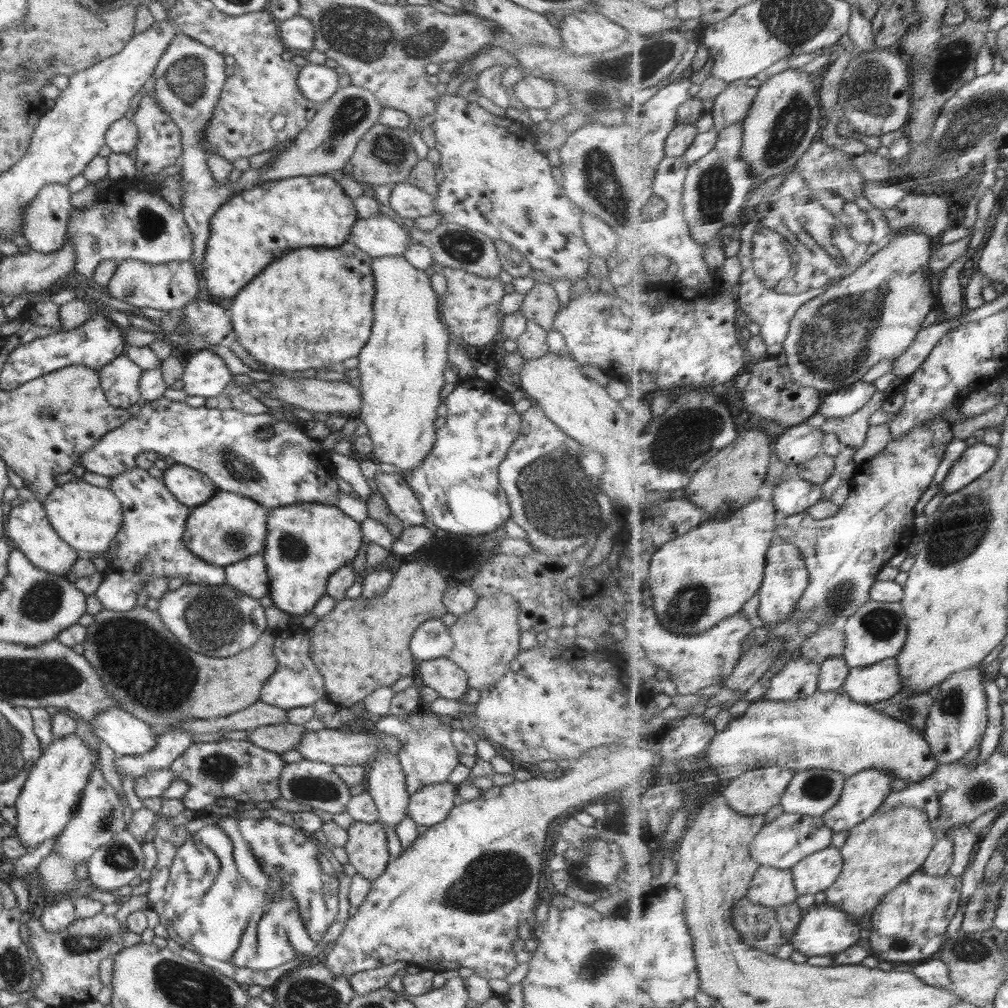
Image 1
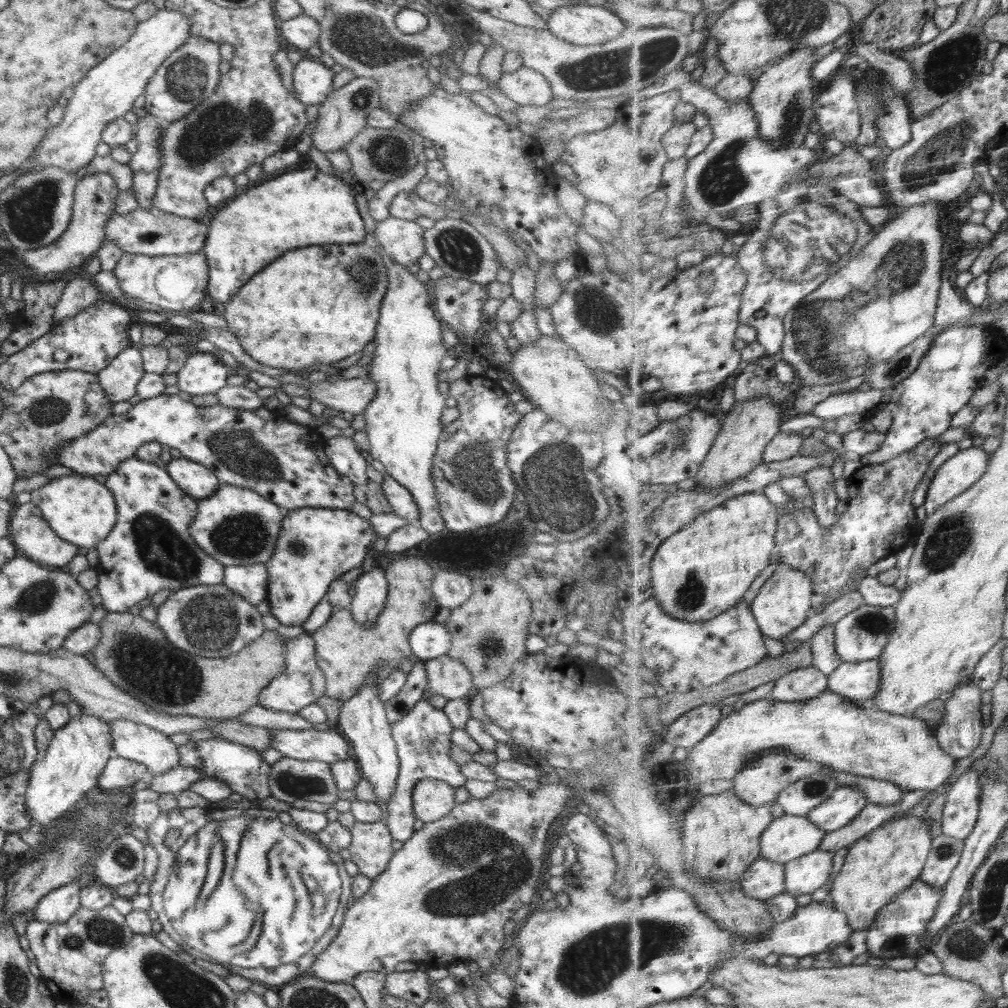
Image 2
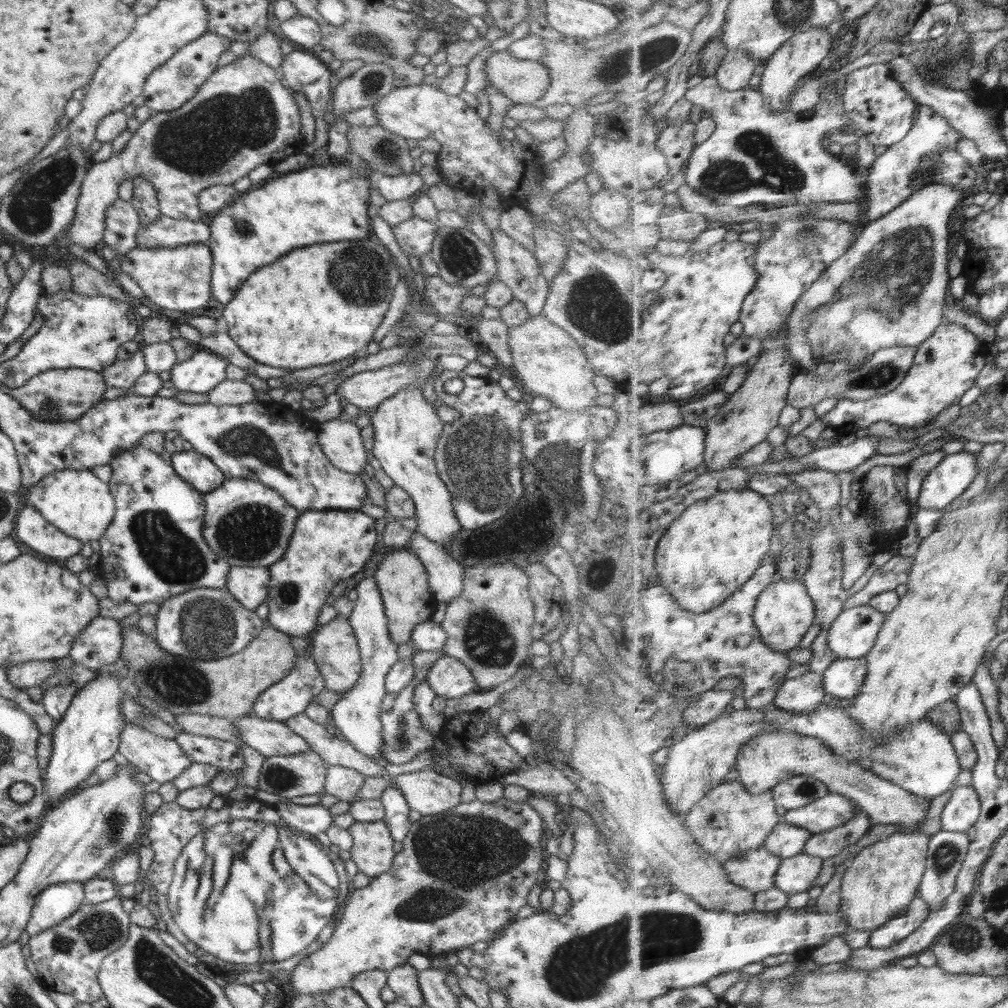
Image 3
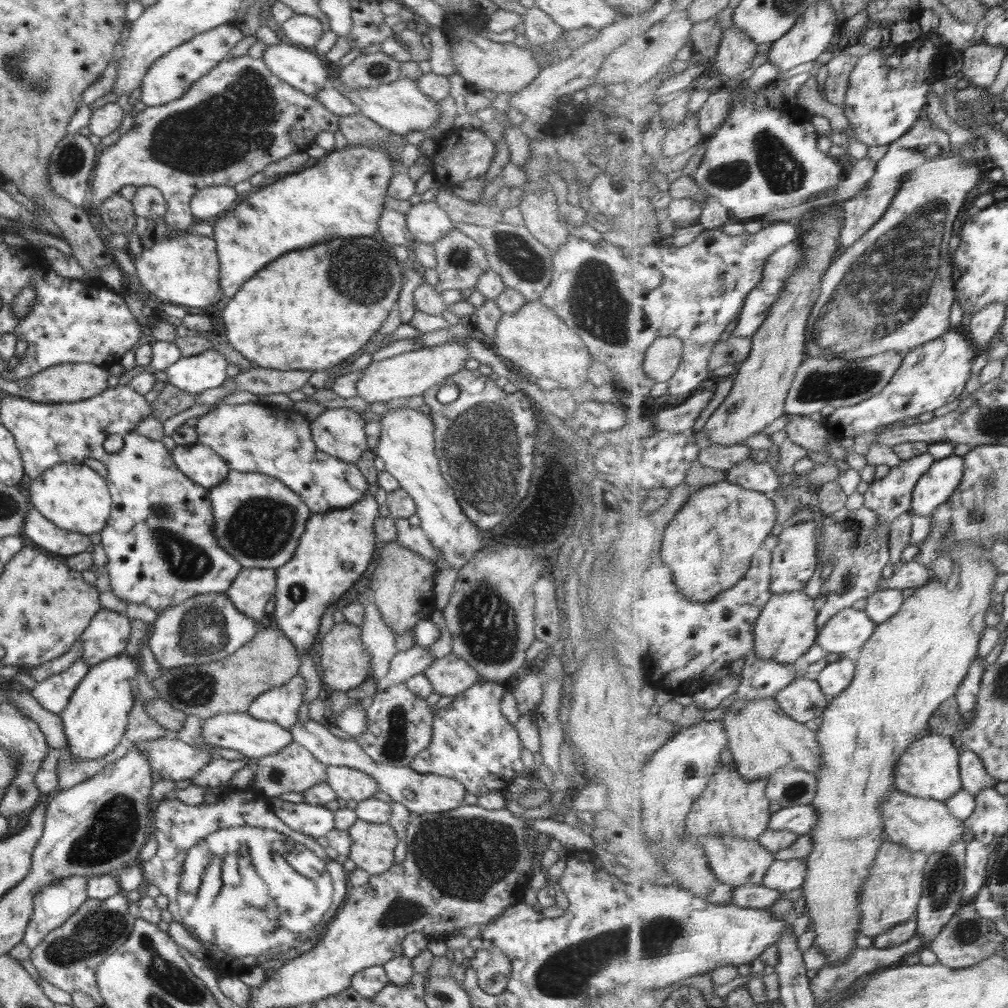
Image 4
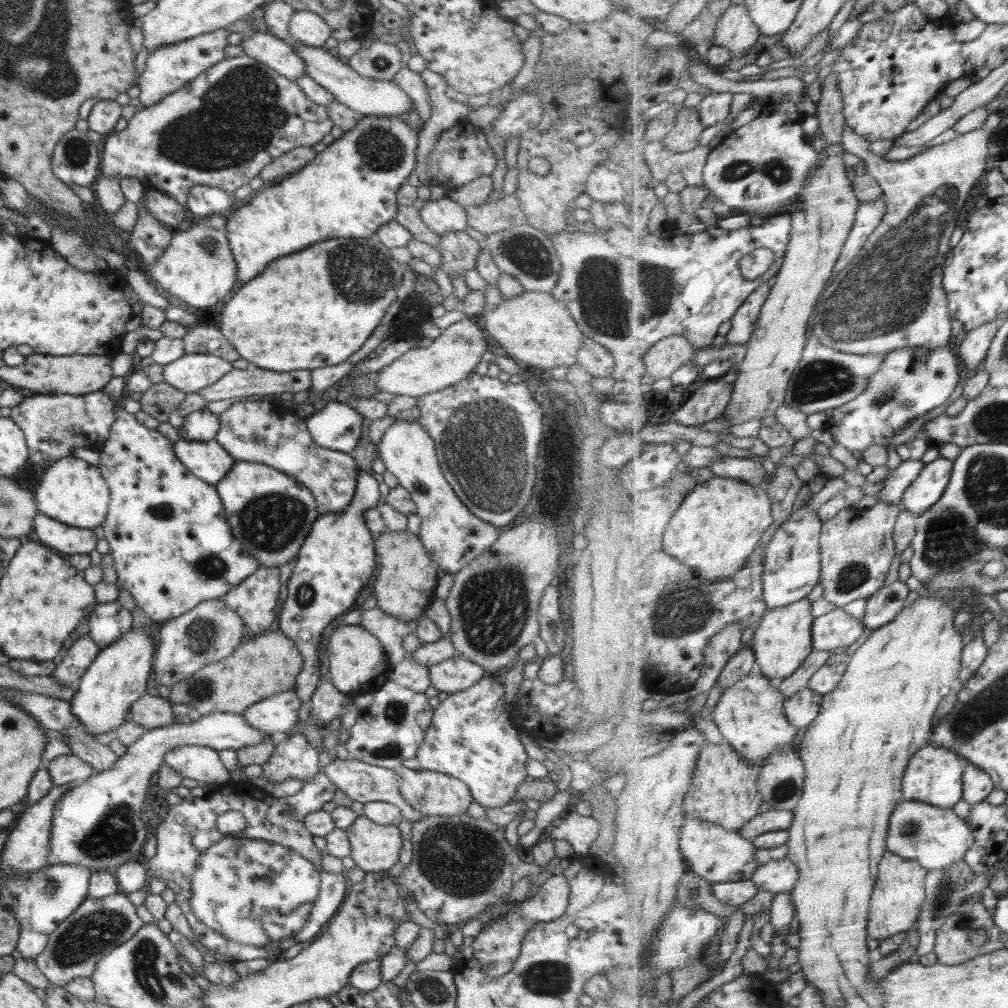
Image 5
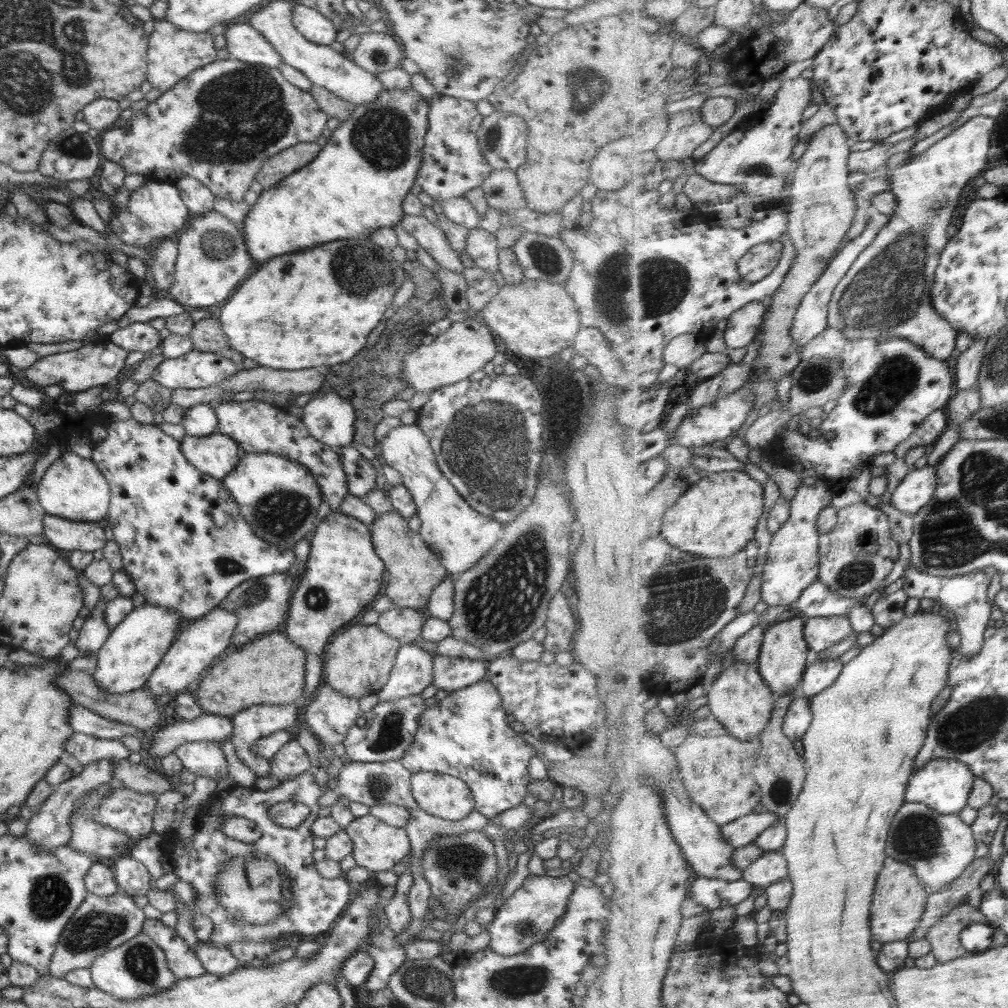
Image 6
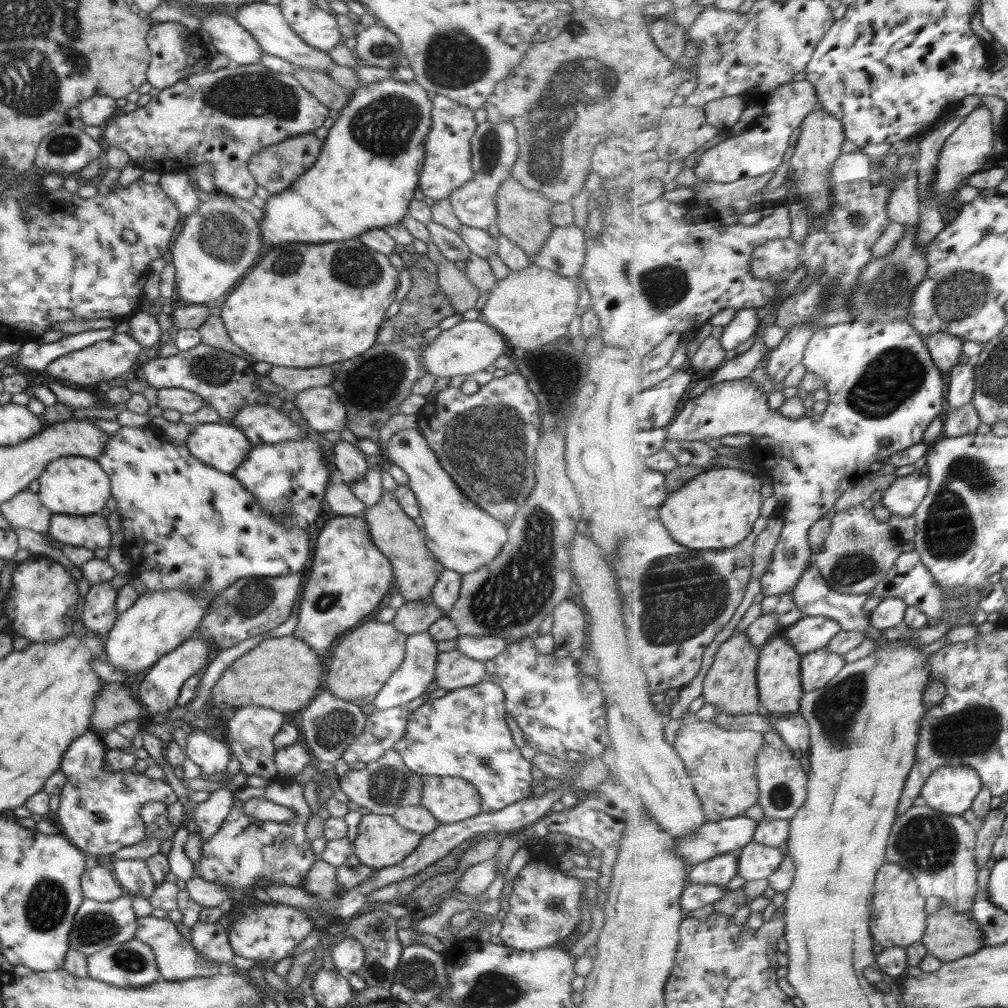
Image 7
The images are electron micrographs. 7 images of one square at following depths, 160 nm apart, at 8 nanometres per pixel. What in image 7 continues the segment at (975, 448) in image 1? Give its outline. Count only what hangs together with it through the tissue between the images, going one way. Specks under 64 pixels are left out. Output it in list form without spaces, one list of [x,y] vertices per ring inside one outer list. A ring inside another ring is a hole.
[[[915,471],[905,477],[899,477],[883,498],[883,504],[892,512],[902,516],[916,514],[924,499],[928,496],[931,478],[928,472]]]

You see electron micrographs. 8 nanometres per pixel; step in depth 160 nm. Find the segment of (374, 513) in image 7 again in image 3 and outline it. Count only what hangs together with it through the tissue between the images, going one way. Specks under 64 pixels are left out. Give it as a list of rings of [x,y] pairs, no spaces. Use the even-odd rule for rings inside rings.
[[[405,549],[391,550],[374,572],[387,618],[388,636],[397,646],[411,644],[414,628],[431,619],[438,602],[429,587],[428,573],[420,559]]]

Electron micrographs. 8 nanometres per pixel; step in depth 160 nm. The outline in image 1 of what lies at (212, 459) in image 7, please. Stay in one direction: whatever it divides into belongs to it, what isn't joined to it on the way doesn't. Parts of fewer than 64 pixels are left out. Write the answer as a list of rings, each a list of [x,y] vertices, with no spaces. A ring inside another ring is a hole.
[[[174,463],[163,472],[166,488],[186,506],[197,507],[219,490],[208,476],[186,465]]]

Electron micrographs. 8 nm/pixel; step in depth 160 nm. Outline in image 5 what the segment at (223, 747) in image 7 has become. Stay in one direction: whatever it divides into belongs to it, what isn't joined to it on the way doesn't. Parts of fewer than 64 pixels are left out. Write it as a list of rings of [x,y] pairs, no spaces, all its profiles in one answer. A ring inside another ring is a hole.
[[[183,745],[164,755],[164,764],[181,774],[182,778],[192,778],[200,785],[217,787],[230,780],[229,771],[218,753],[206,746]]]

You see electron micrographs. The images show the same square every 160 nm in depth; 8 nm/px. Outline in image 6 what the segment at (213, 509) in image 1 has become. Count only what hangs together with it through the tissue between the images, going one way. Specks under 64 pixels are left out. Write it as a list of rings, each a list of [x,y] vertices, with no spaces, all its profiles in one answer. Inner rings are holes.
[[[240,453],[236,466],[223,478],[228,492],[237,500],[240,507],[240,514],[252,527],[260,538],[267,540],[278,548],[294,548],[296,542],[307,538],[310,540],[317,527],[316,514],[320,506],[322,496],[320,485],[311,475],[311,472],[300,463],[289,460],[288,457],[276,453]]]

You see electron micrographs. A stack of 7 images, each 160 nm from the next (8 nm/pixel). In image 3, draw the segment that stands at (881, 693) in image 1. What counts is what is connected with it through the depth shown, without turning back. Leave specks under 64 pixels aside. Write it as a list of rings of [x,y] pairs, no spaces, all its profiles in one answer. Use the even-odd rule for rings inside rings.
[[[867,657],[838,659],[825,673],[827,693],[838,698],[856,698],[864,690],[868,672]]]

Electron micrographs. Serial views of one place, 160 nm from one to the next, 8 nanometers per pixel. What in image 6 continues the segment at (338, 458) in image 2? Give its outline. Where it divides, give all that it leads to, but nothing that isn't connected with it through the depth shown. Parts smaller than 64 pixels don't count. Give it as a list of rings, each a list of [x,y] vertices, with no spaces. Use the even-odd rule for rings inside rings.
[[[318,390],[301,410],[300,419],[316,440],[335,449],[353,442],[356,410],[349,400]]]

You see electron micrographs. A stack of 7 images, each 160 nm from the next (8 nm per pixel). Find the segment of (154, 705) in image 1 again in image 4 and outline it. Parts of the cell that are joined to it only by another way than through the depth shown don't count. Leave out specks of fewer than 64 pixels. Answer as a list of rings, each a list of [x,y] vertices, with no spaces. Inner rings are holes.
[[[264,624],[249,644],[226,660],[172,669],[160,668],[160,678],[150,684],[157,690],[159,698],[172,708],[187,715],[193,714],[201,720],[222,713],[246,713],[258,695],[283,686],[299,675],[299,657],[292,642],[279,629],[274,630]]]

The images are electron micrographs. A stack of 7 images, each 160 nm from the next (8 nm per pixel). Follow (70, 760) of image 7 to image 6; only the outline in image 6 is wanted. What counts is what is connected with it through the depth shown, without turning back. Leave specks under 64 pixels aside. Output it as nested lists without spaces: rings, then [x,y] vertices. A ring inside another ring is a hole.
[[[119,784],[115,791],[102,799],[93,814],[93,819],[110,828],[126,832],[137,842],[152,831],[152,816],[158,796],[147,795]]]

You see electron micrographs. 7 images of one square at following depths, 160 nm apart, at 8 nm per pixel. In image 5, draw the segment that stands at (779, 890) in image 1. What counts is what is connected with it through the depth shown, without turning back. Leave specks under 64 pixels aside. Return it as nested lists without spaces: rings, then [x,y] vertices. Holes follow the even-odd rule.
[[[686,816],[681,847],[690,869],[712,884],[750,880],[758,867],[762,866],[756,860],[756,851],[759,848],[755,841],[748,840],[739,831],[696,817]]]

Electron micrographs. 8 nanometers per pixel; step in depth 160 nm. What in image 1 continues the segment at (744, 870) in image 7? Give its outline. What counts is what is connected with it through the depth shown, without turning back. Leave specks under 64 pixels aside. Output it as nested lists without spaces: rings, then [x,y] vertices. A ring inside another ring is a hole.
[[[831,847],[815,852],[794,868],[800,897],[827,892],[844,872],[845,858],[842,848]]]

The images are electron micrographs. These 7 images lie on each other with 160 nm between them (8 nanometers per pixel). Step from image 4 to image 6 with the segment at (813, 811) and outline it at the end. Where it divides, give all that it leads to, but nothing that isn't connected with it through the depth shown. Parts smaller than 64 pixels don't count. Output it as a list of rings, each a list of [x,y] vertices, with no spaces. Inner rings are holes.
[[[767,810],[762,813],[752,813],[730,824],[722,825],[722,832],[727,841],[739,849],[755,843],[764,831],[773,827],[780,819],[784,817]]]

